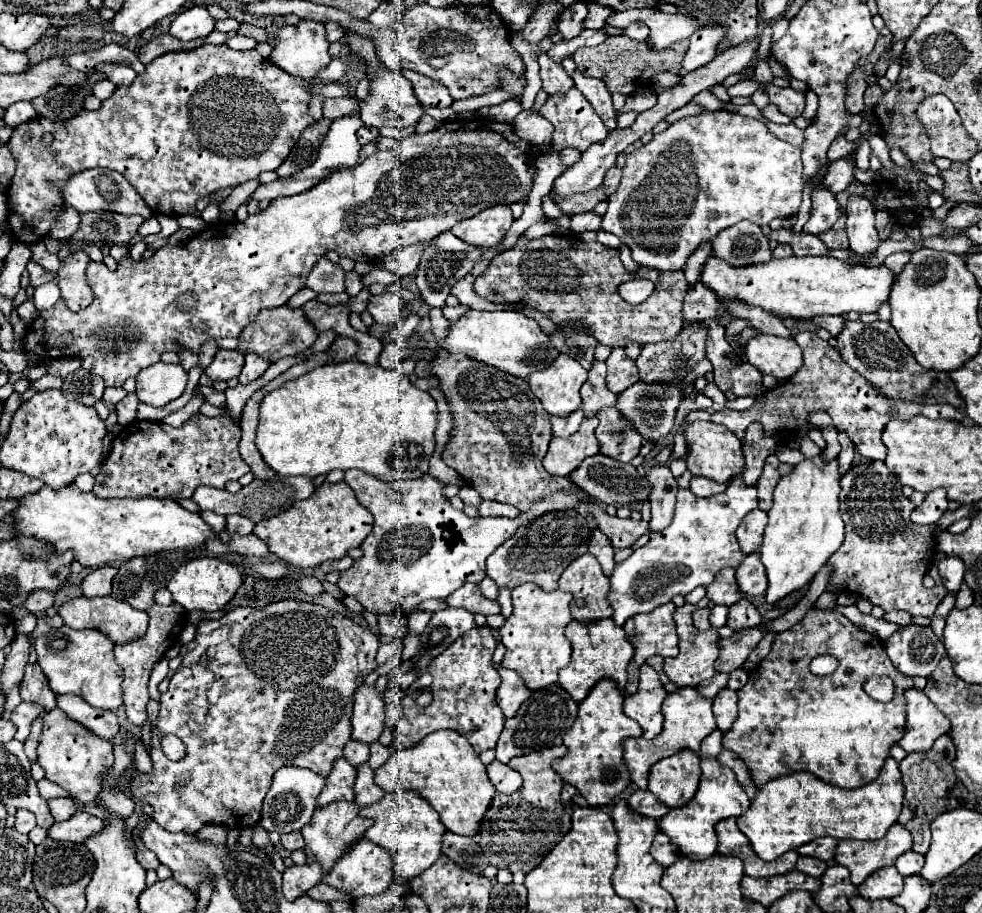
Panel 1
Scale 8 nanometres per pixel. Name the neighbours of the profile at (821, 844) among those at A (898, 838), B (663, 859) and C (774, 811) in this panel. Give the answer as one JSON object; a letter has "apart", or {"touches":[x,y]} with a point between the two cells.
{"A":{"touches":[834,849]},"B":"apart","C":{"touches":[818,838]}}

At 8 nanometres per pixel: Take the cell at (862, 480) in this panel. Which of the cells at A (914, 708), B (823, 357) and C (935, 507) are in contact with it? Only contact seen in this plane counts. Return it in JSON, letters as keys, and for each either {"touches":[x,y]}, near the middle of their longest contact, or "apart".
{"A":"apart","B":{"touches":[874,460]},"C":{"touches":[915,522]}}

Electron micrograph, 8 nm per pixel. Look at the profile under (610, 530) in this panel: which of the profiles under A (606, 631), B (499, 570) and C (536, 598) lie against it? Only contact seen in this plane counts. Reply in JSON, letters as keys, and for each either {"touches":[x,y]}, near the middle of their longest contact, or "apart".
{"A":"apart","B":{"touches":[591,518]},"C":"apart"}

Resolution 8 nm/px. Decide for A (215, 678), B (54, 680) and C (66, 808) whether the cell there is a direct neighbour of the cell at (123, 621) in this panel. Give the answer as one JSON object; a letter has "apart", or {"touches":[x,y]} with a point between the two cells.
{"A":"apart","B":{"touches":[91,628]},"C":"apart"}

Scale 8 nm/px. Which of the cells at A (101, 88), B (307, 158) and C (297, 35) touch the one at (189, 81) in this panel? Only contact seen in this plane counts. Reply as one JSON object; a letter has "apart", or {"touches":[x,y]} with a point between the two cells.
{"A":{"touches":[111,94]},"B":{"touches":[294,145]},"C":{"touches":[286,71]}}

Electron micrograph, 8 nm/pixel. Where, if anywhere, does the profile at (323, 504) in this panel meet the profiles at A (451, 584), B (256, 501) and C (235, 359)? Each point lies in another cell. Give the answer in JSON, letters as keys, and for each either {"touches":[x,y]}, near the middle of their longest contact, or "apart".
{"A":{"touches":[363,507]},"B":{"touches":[287,509]},"C":"apart"}

